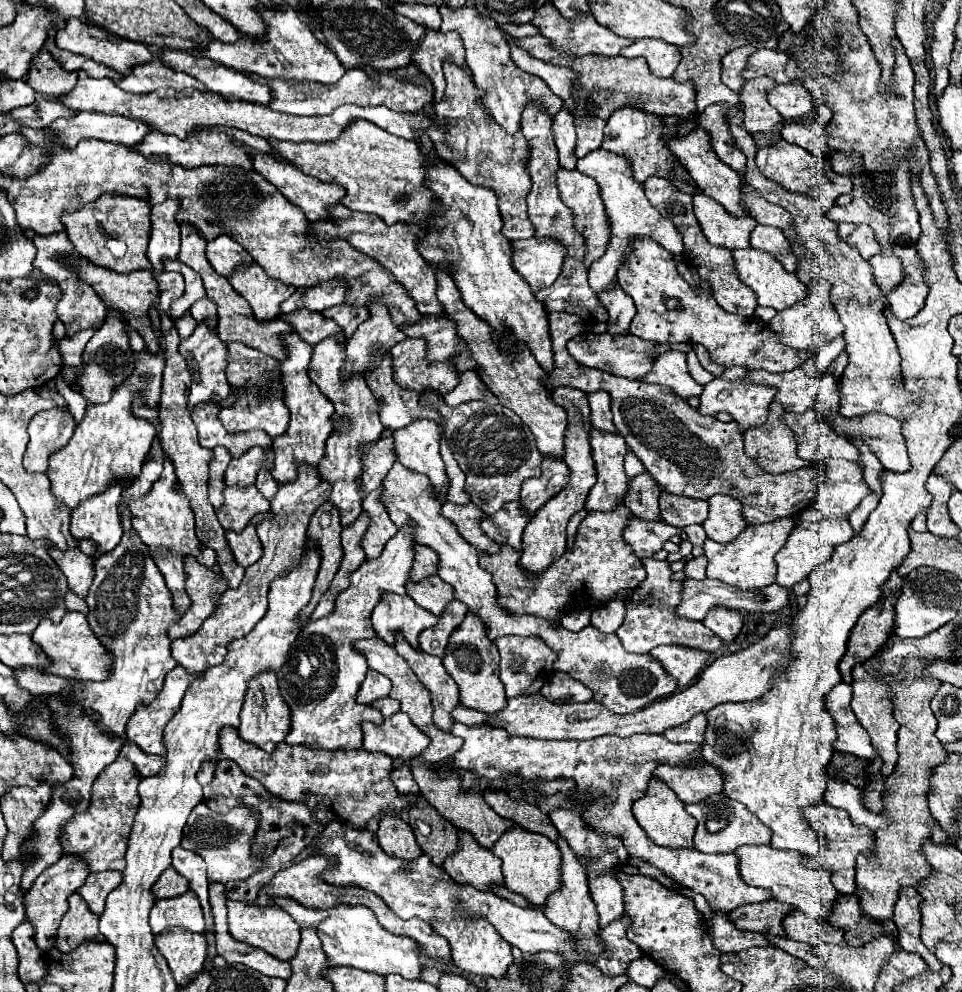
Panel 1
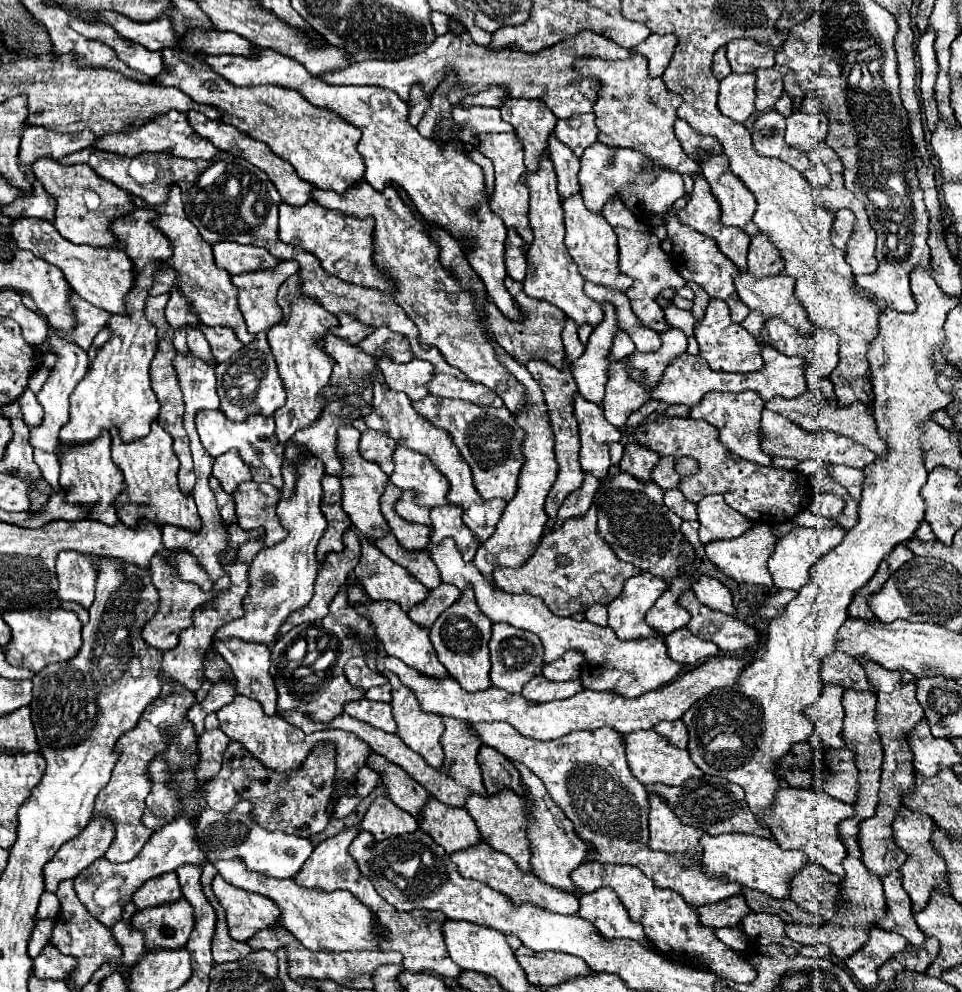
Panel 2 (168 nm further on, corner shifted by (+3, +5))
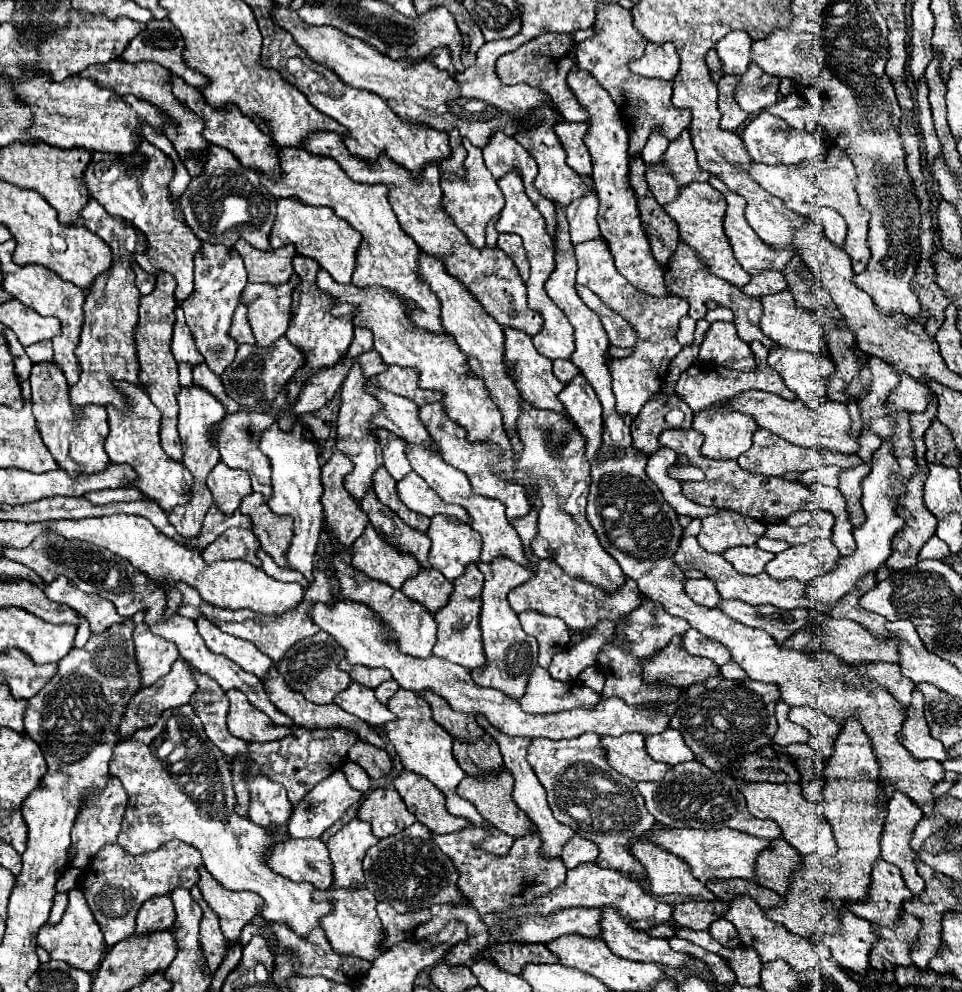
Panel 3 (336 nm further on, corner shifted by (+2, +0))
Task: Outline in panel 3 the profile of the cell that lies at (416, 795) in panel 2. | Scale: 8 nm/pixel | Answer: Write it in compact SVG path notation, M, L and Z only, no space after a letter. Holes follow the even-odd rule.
M355 742L349 750L349 760L359 764L371 778L383 778L393 770L393 762L385 750L371 748L365 742Z

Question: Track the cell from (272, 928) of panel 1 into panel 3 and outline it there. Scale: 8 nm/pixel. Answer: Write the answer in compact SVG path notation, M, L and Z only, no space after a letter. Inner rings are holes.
M205 866L199 868L199 874L201 880L197 882L197 886L201 888L203 898L217 912L223 936L231 944L235 944L243 926L261 914L261 896L253 892L231 892L227 888L221 888L221 884L213 880L209 872L205 872Z

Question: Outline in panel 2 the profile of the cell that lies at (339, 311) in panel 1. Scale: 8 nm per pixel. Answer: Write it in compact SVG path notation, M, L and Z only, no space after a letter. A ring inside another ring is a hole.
M336 315L336 317L340 321L340 325L334 327L330 333L340 337L340 339L346 339L348 343L356 345L356 343L360 343L364 337L368 337L374 331L374 327L360 323L358 319L354 319L350 315Z

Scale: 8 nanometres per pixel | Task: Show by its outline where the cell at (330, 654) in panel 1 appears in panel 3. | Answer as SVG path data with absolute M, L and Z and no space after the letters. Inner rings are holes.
M317 632L297 644L293 644L285 656L275 664L279 674L287 680L289 688L295 692L305 694L305 698L313 704L333 704L335 696L349 688L351 678L347 672L339 670L339 662L345 658L345 648L337 644L333 636L327 636L325 632Z

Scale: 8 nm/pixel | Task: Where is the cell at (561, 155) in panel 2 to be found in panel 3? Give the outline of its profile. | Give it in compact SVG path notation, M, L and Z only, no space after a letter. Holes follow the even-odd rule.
M593 184L587 188L587 192L581 198L573 200L567 206L567 220L569 220L569 232L573 244L593 240L599 236L597 210L599 210L599 200Z

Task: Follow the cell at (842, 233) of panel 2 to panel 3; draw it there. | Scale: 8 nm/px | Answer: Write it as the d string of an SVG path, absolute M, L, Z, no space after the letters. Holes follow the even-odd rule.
M819 208L819 220L825 226L825 234L827 238L835 244L835 246L843 246L845 236L847 236L847 224L845 220L831 208Z

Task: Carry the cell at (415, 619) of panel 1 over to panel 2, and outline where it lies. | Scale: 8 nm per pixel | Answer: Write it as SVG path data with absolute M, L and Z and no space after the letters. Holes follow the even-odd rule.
M364 537L360 539L360 545L362 545L362 557L360 557L360 563L354 569L354 575L364 585L366 593L372 599L392 599L392 601L400 603L400 607L404 611L410 611L410 607L424 601L424 597L428 595L428 589L416 577L412 577L404 567L396 565L392 559L388 559L380 549L376 549Z

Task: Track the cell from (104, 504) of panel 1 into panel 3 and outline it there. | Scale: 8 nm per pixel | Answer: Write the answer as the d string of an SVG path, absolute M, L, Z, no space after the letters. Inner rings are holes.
M51 362L35 364L29 376L33 388L33 416L37 420L37 428L49 452L57 460L59 468L69 474L69 478L77 478L81 474L103 472L109 466L109 456L105 452L105 436L109 434L107 412L105 408L85 408L85 416L73 416L69 404L69 386L65 386L65 376L57 372L57 366Z

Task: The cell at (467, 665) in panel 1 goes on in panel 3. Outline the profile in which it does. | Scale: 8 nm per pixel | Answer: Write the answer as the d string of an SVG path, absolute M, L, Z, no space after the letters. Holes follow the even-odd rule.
M471 564L467 572L453 582L455 590L449 598L449 604L435 614L437 622L437 644L433 654L437 658L445 658L455 662L469 672L485 666L485 652L483 652L483 638L479 630L479 612L481 612L481 590L483 590L483 574L479 572L477 564Z

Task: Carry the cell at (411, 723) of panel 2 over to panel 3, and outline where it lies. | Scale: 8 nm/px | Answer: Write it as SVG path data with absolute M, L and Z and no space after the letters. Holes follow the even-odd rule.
M400 688L395 696L387 702L387 706L397 716L397 720L385 724L385 732L387 732L387 738L391 740L391 744L395 746L397 756L405 764L405 768L411 770L411 772L415 772L415 774L419 774L419 776L425 776L429 782L433 782L445 794L445 798L447 798L447 810L453 816L467 818L467 820L471 820L473 826L485 826L491 832L491 836L487 836L487 840L481 844L481 848L485 848L487 852L505 856L509 852L509 848L513 846L515 838L513 836L505 836L503 832L495 830L491 824L487 824L481 818L481 814L475 810L473 804L469 804L467 800L463 800L463 798L457 796L457 786L465 778L465 772L459 768L457 760L453 758L453 752L451 752L453 740L451 740L451 736L439 724L433 722L433 718L431 718L431 706L427 704L427 700L423 700L416 692Z

